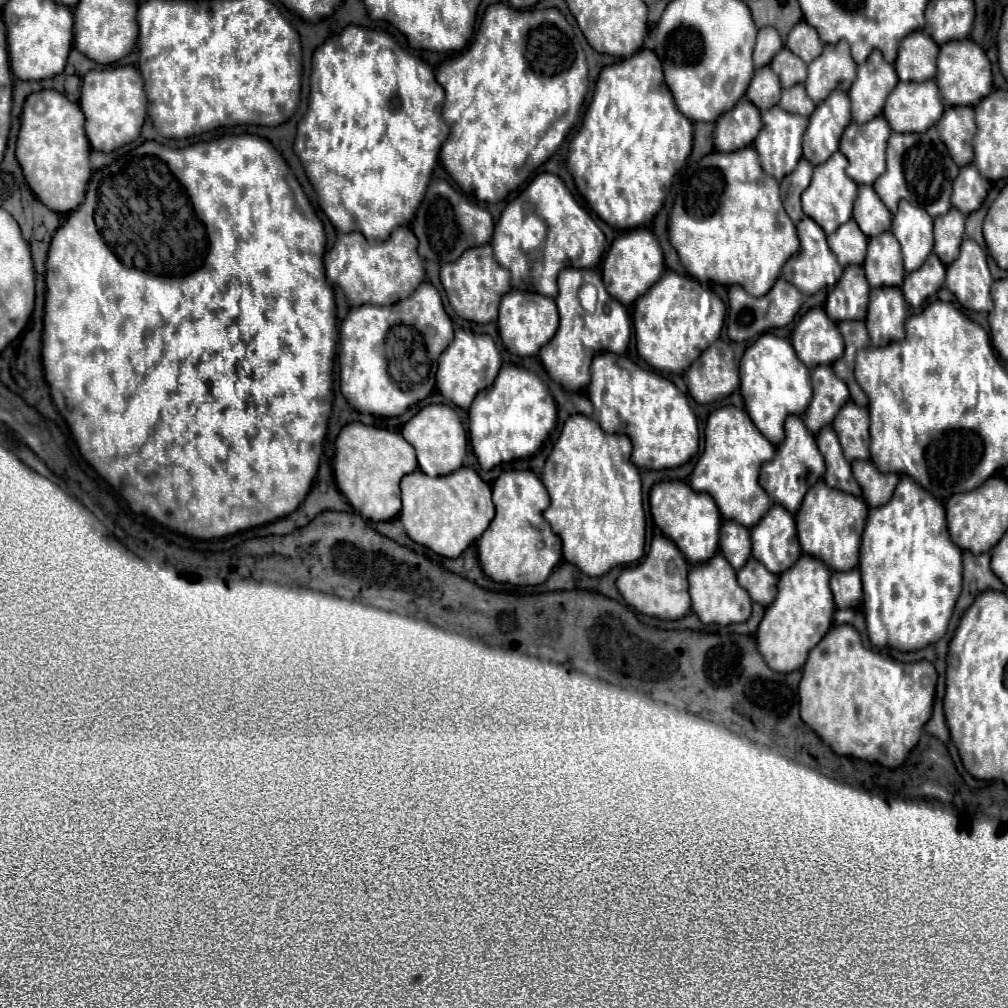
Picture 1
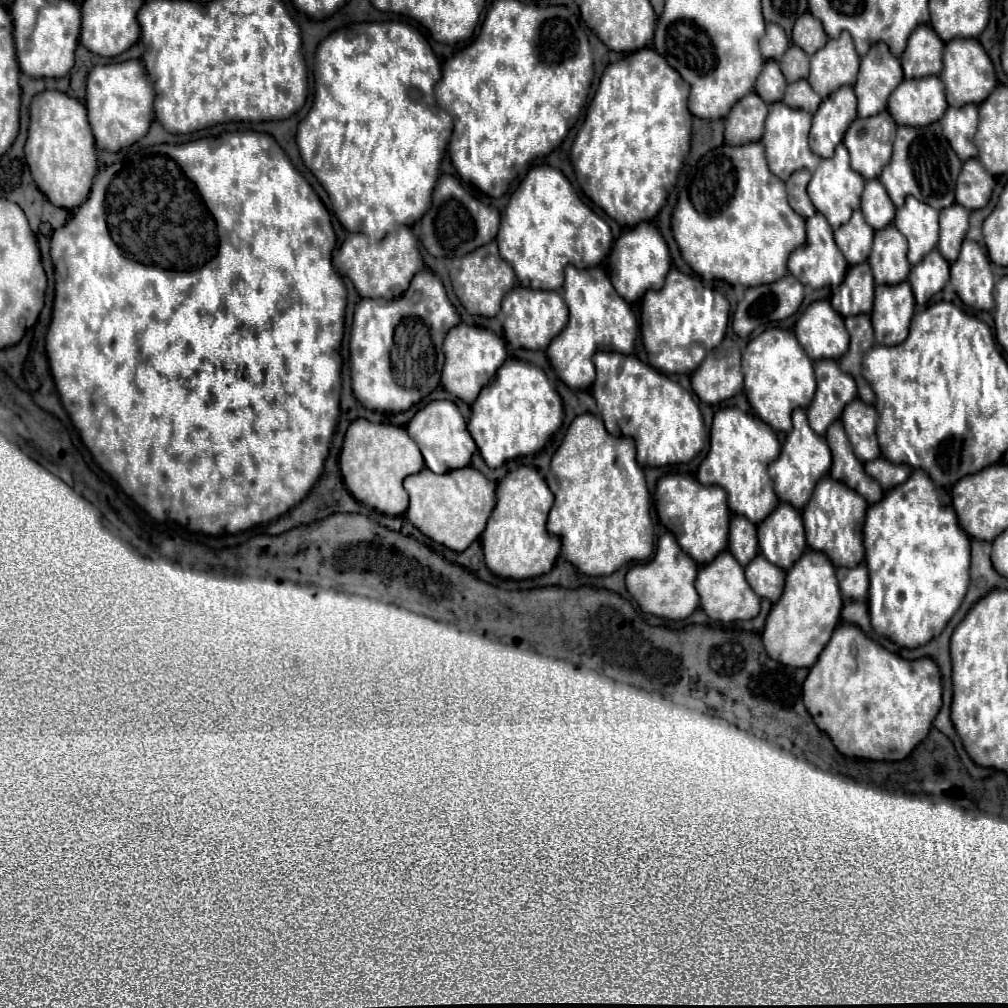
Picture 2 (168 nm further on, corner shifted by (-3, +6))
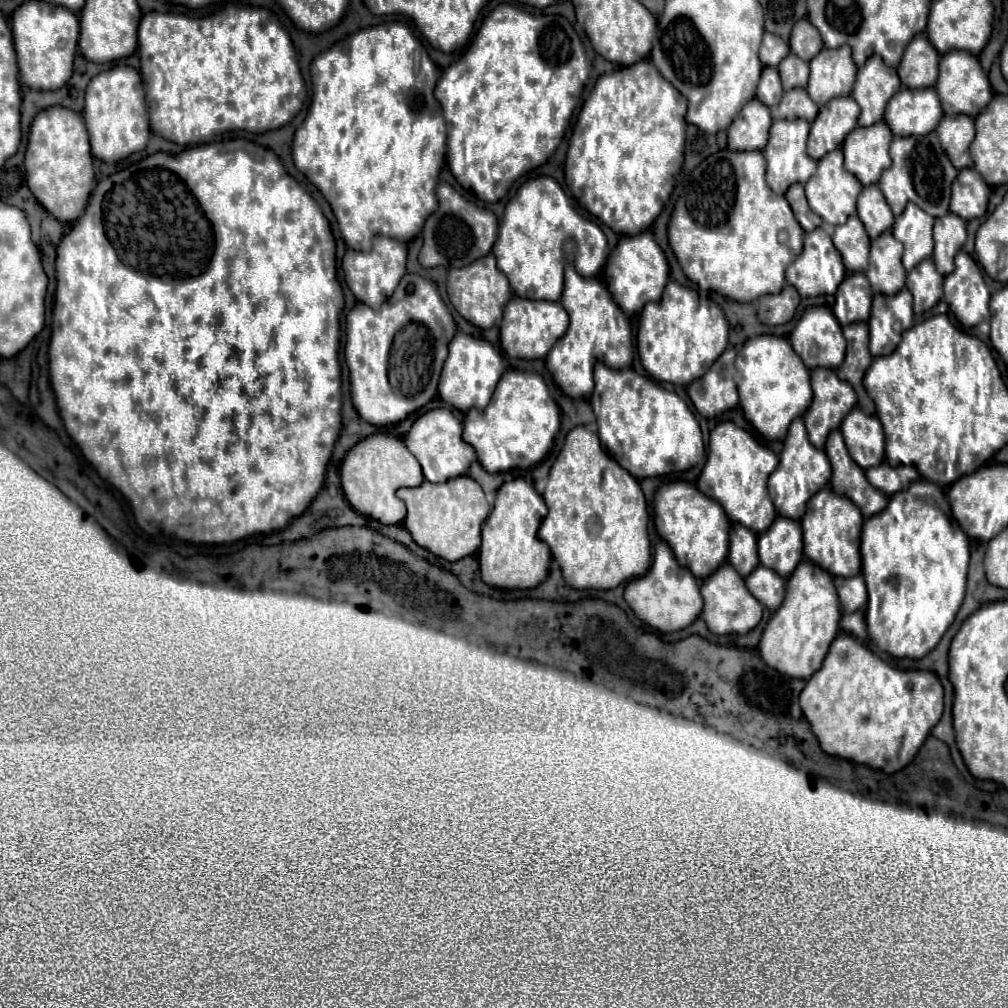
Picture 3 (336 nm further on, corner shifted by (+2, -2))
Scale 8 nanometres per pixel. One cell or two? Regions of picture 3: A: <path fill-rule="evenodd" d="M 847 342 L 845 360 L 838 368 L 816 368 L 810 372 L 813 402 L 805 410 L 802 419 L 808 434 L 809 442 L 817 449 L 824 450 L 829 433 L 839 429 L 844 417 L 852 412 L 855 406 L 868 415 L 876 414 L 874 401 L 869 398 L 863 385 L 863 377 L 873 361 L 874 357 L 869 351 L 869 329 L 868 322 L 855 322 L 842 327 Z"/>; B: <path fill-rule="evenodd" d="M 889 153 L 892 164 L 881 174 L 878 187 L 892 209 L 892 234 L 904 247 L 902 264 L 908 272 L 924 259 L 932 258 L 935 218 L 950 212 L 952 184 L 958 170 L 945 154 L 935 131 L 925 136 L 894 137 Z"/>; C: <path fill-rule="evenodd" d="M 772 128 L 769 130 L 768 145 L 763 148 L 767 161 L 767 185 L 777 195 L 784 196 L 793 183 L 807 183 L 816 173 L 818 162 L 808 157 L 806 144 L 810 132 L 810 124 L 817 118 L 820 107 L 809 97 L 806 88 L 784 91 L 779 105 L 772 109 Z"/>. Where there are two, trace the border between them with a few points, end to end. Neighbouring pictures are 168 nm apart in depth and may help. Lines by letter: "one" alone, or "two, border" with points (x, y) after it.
A: two, border (835, 369), (836, 373), (843, 380), (846, 380), (855, 391), (858, 405)
B: two, border (894, 218), (910, 201), (934, 218)
C: two, border (773, 118), (801, 118), (806, 119), (810, 123)

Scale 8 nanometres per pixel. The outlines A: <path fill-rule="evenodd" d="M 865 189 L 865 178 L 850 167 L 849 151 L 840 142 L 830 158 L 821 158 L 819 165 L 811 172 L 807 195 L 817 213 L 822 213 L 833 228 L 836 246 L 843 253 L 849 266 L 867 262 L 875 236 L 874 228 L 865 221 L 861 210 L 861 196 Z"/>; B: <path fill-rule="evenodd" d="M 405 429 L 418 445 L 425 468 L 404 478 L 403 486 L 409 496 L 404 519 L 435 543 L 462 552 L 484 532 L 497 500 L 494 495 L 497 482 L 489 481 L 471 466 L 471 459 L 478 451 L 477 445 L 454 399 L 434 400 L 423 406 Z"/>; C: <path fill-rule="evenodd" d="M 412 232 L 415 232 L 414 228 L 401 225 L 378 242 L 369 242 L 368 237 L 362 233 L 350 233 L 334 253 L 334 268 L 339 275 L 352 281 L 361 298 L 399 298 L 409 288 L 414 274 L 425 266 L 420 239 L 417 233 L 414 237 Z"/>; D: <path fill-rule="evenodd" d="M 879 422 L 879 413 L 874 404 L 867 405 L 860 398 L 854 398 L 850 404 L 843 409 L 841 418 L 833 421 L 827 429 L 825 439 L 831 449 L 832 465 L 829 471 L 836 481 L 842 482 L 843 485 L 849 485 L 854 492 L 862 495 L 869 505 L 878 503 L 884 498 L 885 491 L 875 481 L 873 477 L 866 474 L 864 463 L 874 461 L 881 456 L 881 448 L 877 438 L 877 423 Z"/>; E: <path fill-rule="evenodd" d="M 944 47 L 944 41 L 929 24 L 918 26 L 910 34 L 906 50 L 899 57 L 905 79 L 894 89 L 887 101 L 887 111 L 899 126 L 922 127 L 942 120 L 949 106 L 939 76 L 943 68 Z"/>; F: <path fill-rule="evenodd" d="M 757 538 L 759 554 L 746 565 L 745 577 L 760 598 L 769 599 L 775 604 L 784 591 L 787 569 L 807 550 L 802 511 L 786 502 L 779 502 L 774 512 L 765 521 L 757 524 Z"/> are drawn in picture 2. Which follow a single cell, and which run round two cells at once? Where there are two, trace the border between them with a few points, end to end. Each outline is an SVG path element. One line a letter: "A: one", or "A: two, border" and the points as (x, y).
A: two, border (860, 210), (855, 210), (846, 222), (843, 222), (833, 230)
B: two, border (470, 466), (454, 468), (443, 473), (437, 473), (425, 468)
C: one
D: two, border (841, 418), (840, 420), (852, 452), (863, 463)
E: two, border (938, 76), (921, 76), (905, 78)
F: two, border (759, 554), (763, 555), (771, 563), (786, 570)

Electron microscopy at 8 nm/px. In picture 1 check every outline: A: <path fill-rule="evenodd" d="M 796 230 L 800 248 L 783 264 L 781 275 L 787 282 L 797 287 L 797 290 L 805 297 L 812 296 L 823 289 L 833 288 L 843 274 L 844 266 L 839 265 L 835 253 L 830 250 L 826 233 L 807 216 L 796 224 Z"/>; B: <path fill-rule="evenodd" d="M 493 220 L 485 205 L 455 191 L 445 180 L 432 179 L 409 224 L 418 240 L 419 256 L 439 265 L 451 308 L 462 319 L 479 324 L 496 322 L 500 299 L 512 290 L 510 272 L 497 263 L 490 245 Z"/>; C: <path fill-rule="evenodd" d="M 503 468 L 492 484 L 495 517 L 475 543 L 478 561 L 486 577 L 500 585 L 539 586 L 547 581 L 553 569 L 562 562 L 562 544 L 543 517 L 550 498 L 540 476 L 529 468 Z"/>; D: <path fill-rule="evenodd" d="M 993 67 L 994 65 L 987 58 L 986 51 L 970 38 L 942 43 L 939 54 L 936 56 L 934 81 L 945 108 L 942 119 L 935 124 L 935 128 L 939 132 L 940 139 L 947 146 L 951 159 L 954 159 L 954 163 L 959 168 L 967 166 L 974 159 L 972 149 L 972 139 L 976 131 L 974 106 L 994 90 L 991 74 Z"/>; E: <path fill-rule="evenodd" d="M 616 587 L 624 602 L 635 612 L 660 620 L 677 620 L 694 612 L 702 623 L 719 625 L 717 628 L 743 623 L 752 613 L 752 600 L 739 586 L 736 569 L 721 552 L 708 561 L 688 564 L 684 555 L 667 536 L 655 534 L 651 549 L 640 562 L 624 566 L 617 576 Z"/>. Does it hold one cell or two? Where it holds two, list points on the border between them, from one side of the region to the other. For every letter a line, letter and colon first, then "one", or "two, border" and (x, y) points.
A: one
B: two, border (489, 243), (473, 246), (465, 250), (455, 260), (439, 265)
C: one
D: two, border (945, 107), (947, 105), (970, 105), (973, 108)
E: two, border (691, 565), (687, 571), (687, 593), (690, 598), (690, 608), (692, 611)

